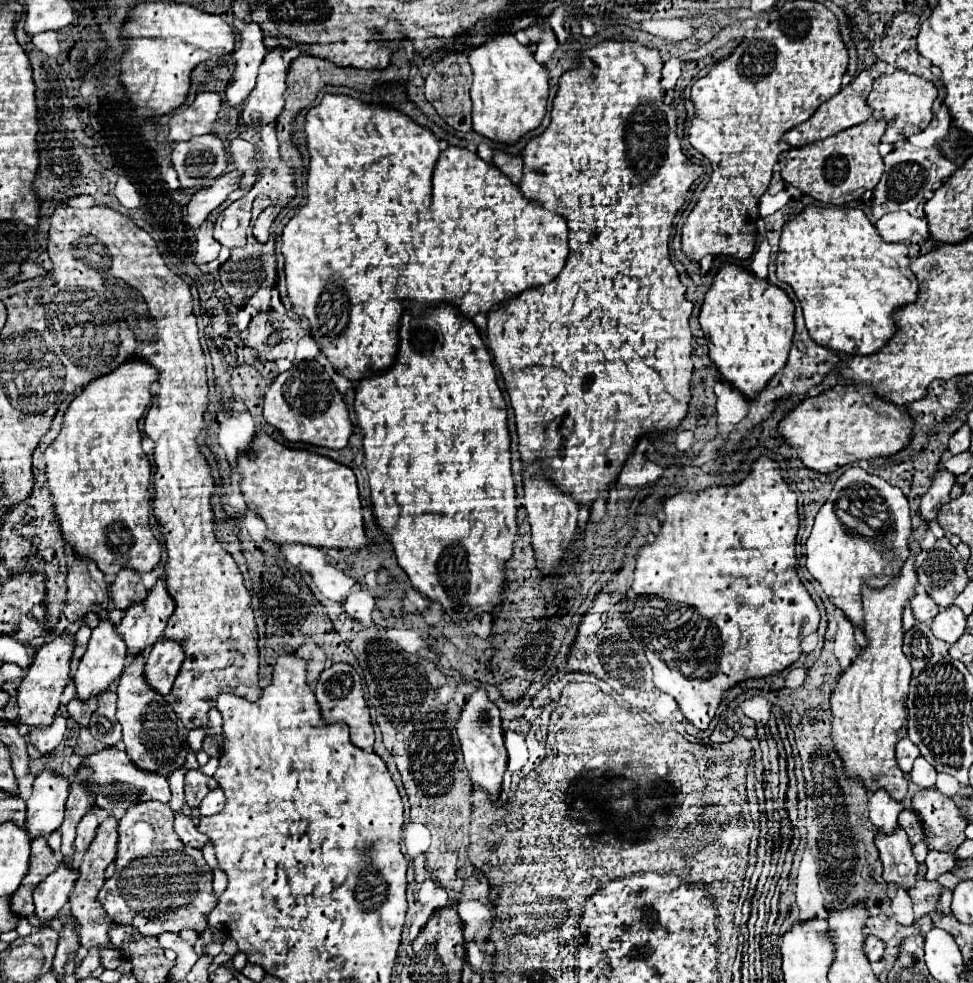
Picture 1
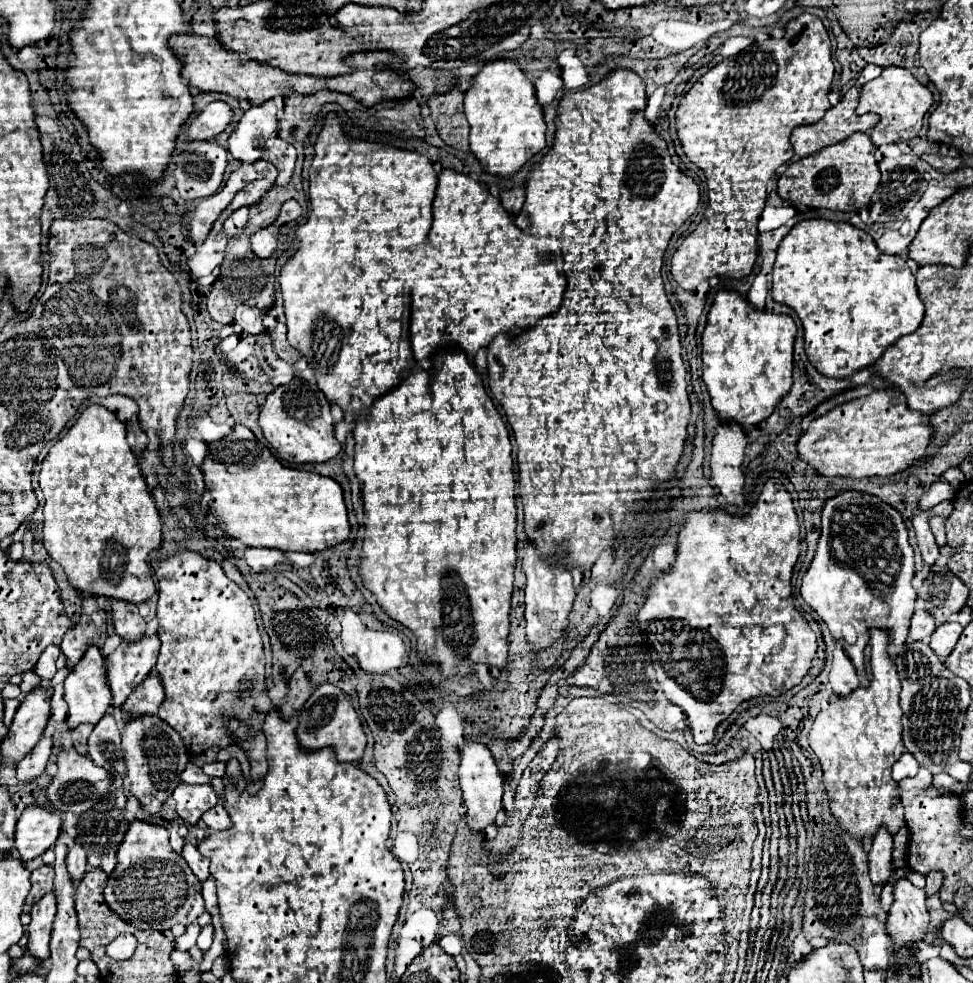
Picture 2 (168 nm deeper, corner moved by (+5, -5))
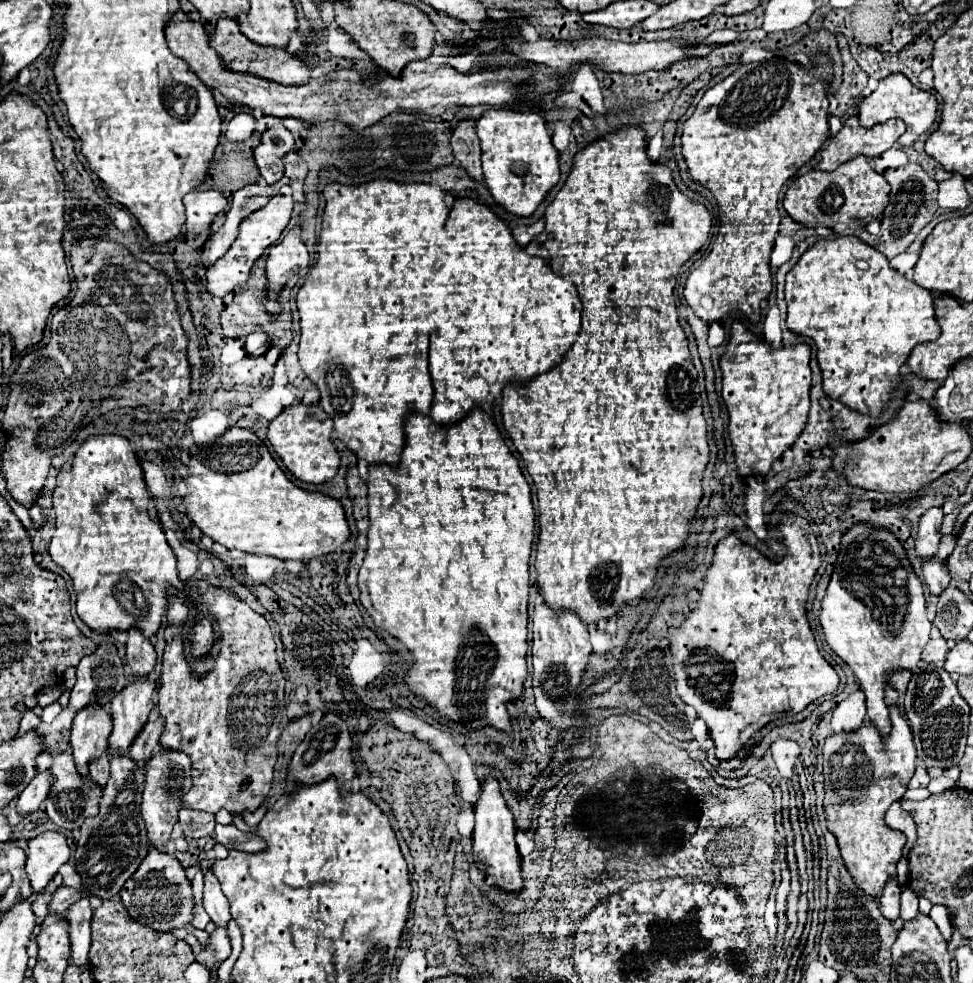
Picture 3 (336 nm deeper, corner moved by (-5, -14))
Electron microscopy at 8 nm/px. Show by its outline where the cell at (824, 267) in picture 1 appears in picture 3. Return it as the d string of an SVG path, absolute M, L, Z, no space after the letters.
M839 236L837 240L815 242L787 274L785 300L789 308L787 328L817 344L823 392L845 404L849 410L875 418L881 416L893 398L893 390L901 382L899 370L907 362L911 350L921 342L937 340L941 334L933 312L933 294L889 268L889 260L857 236Z

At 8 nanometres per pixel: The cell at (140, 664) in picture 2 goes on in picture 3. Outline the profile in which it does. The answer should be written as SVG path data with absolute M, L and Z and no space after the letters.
M135 678L115 696L115 700L111 700L113 732L109 736L109 756L127 754L153 710L153 692L155 684L149 678Z

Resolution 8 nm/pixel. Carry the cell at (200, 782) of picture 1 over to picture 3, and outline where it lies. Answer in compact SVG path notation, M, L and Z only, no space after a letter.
M189 808L179 810L179 824L185 838L205 838L215 830L215 816L207 812L191 812Z

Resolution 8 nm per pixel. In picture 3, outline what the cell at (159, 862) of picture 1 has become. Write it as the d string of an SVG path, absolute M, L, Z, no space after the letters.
M157 848L149 850L137 872L127 880L125 888L119 892L119 896L133 920L161 932L171 932L173 928L193 920L191 882L187 880L185 870L177 862L177 858L171 854L163 854Z

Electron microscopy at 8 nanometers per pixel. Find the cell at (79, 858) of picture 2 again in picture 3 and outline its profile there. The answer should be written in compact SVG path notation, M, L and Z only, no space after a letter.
M83 894L83 898L77 904L73 904L73 908L67 912L71 962L77 966L89 964L87 954L91 946L91 918L93 918L93 908L89 906L89 896Z

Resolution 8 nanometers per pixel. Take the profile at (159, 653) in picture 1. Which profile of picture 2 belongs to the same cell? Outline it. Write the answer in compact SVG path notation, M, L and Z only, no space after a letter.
M151 671L143 683L139 683L131 695L127 697L125 705L121 707L123 711L123 721L129 719L129 715L155 715L159 705L163 703L165 691L163 691L163 683L159 679L159 675L155 671Z

